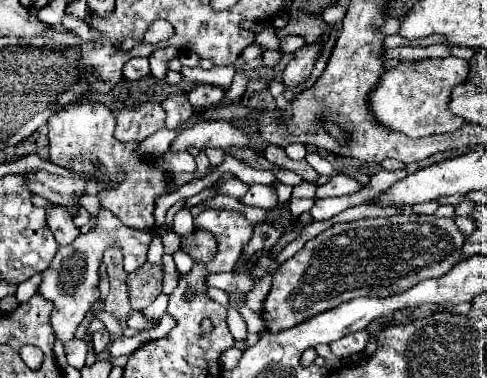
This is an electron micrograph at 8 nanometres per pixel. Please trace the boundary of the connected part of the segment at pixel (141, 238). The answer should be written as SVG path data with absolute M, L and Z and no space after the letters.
M101 210L99 222L93 230L89 230L87 234L81 234L81 238L77 238L73 244L61 246L57 250L49 270L43 272L43 282L39 286L39 292L47 300L53 300L53 304L55 304L49 324L53 326L57 340L61 340L63 344L69 342L75 336L75 330L83 322L85 314L89 312L91 304L101 296L97 284L99 284L99 262L103 258L105 248L109 248L113 244L120 245L124 254L124 270L130 274L147 262L147 248L151 244L151 238L153 238L153 230L129 228L109 210Z

